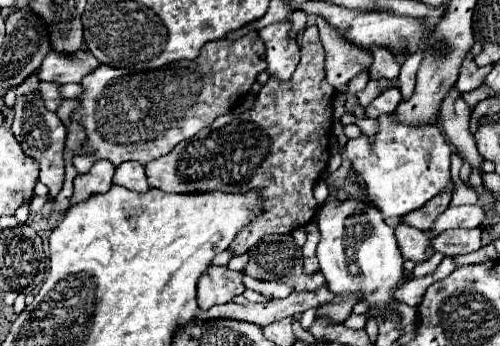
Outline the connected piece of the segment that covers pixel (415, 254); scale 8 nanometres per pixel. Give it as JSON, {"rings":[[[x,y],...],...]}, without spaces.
{"rings":[[[398,223],[394,227],[394,233],[396,233],[396,239],[398,239],[398,245],[402,247],[402,255],[404,259],[412,259],[416,263],[420,261],[426,261],[428,257],[424,255],[424,249],[428,245],[428,237],[424,231],[412,227],[412,225],[406,225],[406,223]]]}

